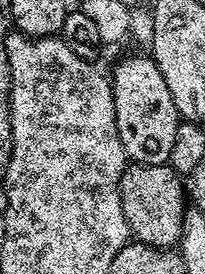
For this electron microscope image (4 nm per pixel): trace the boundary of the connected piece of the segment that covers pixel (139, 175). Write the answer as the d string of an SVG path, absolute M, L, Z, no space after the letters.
M130 163L126 167L119 182L119 202L134 241L166 250L180 241L187 211L187 188L181 180L182 177L170 163Z

